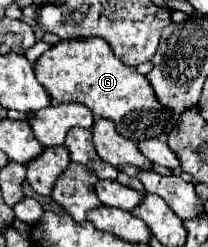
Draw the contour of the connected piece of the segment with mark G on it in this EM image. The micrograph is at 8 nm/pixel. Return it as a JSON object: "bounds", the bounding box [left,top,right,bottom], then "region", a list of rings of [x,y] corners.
{"bounds":[34,39,172,141],"region":[[[78,39],[78,41],[60,41],[50,47],[34,67],[38,81],[46,87],[52,101],[56,103],[82,103],[86,105],[96,119],[104,117],[116,123],[118,133],[144,141],[160,137],[172,121],[172,113],[158,99],[150,83],[136,69],[126,67],[104,39]]]}

